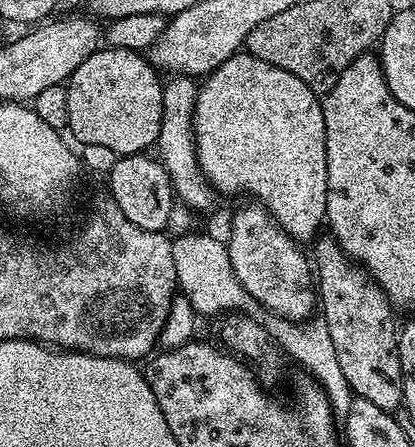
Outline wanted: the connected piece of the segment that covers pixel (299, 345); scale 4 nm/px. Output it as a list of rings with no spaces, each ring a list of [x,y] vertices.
[[[268,314],[265,317],[262,320],[264,329],[278,345],[279,351],[287,359],[289,356],[290,359],[297,360],[312,375],[309,377],[326,394],[332,407],[333,416],[336,417],[337,421],[344,421],[346,414],[350,412],[350,402],[354,393],[346,382],[346,374],[342,374],[342,366],[338,363],[338,353],[334,350],[334,342],[330,342],[330,330],[326,330],[326,322],[321,318],[316,318],[301,326],[299,323],[281,316]]]

